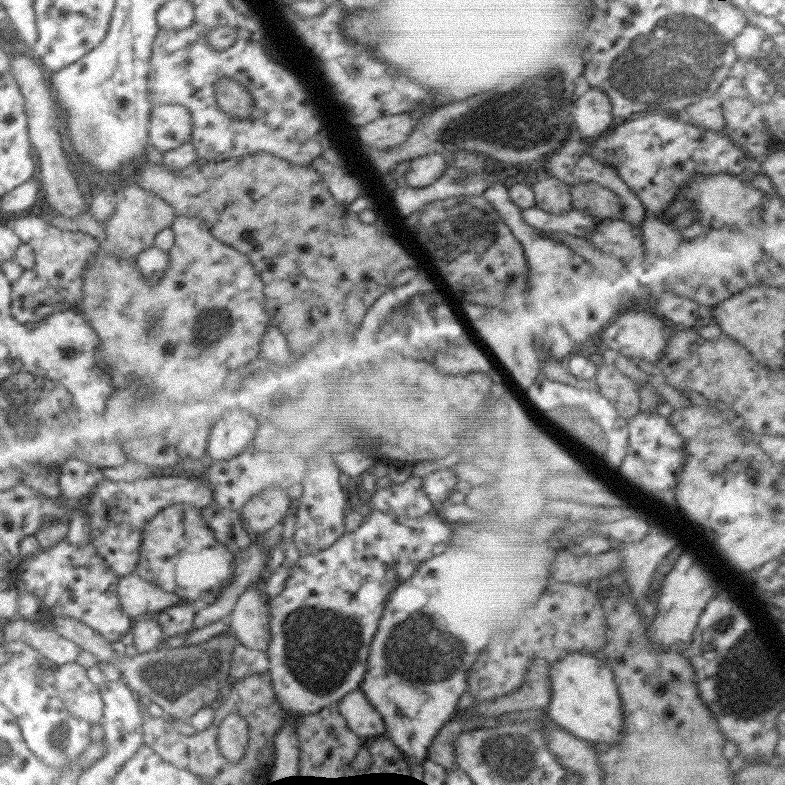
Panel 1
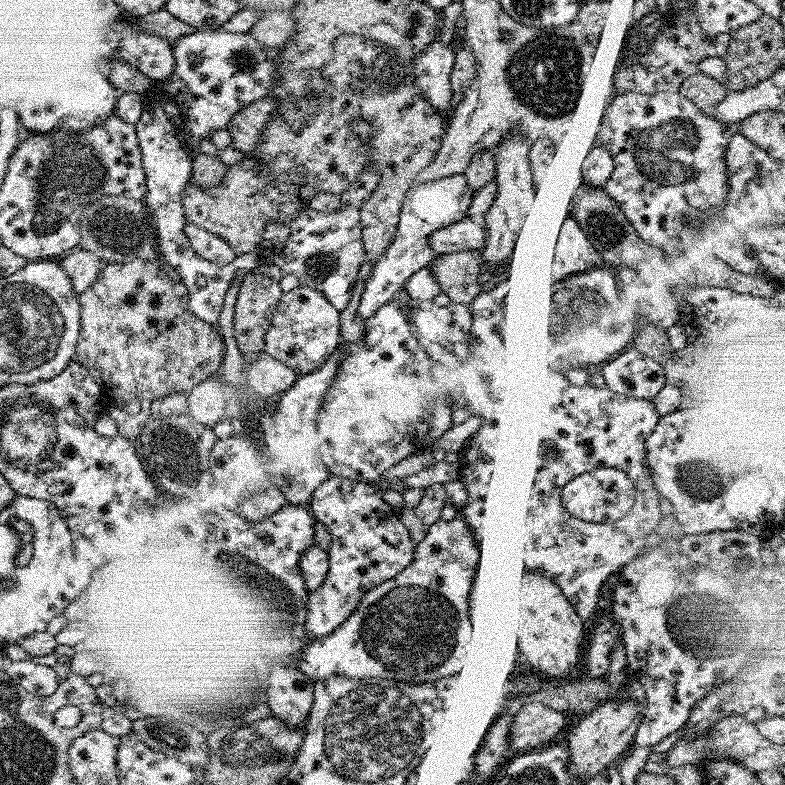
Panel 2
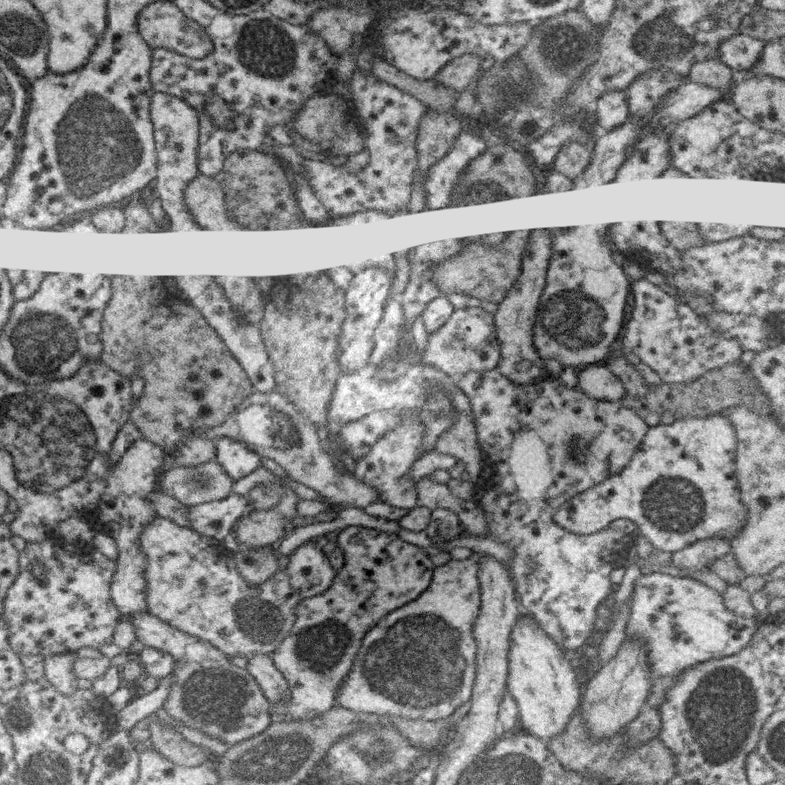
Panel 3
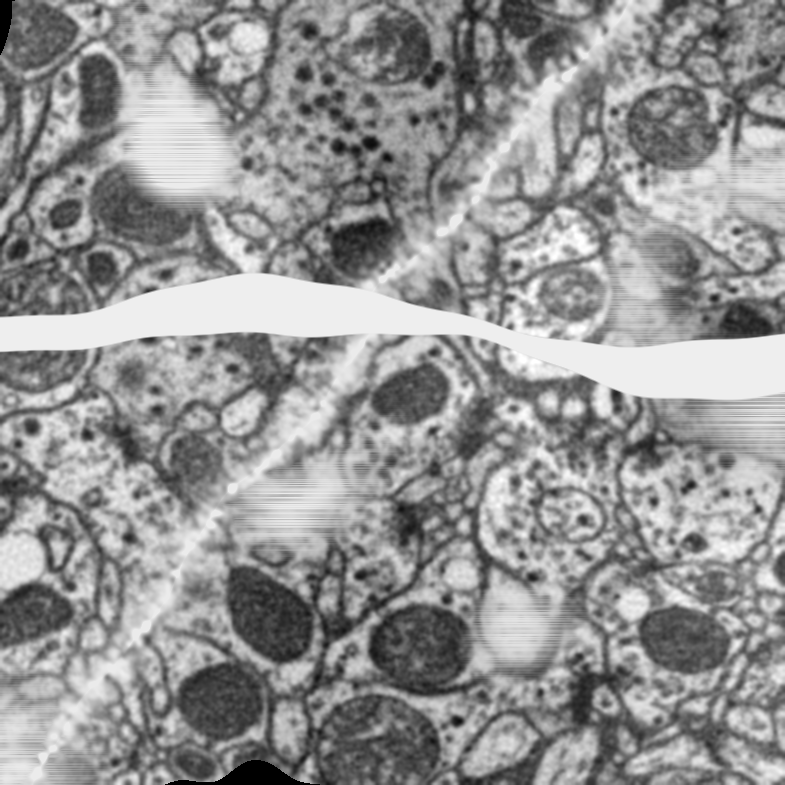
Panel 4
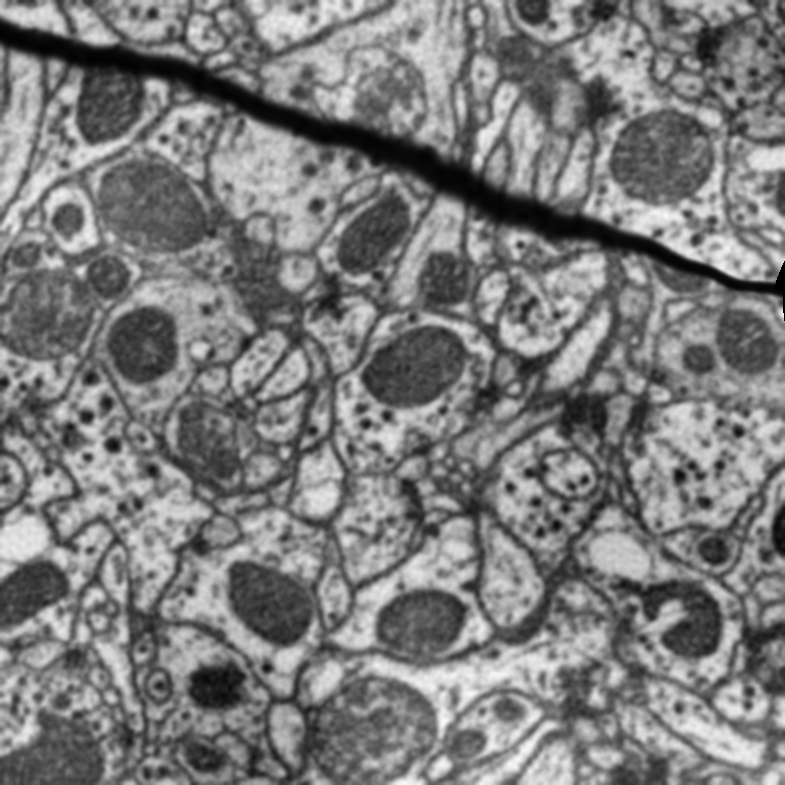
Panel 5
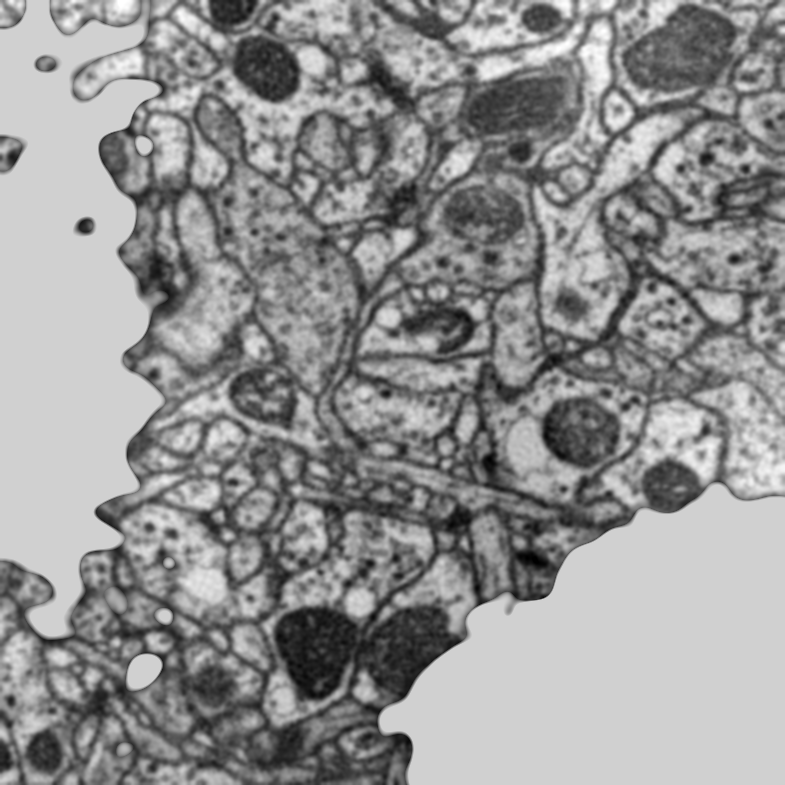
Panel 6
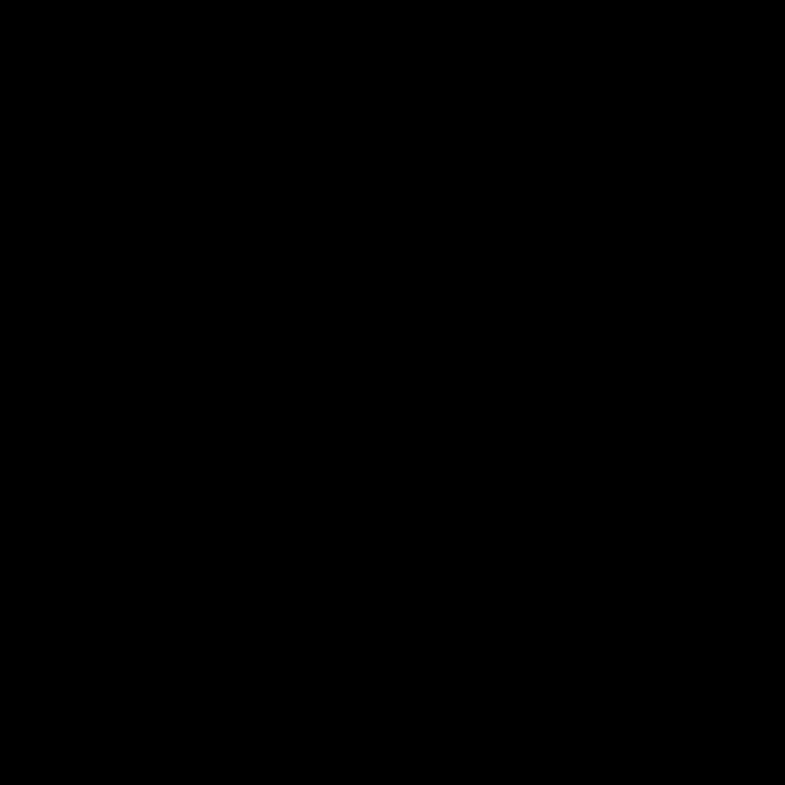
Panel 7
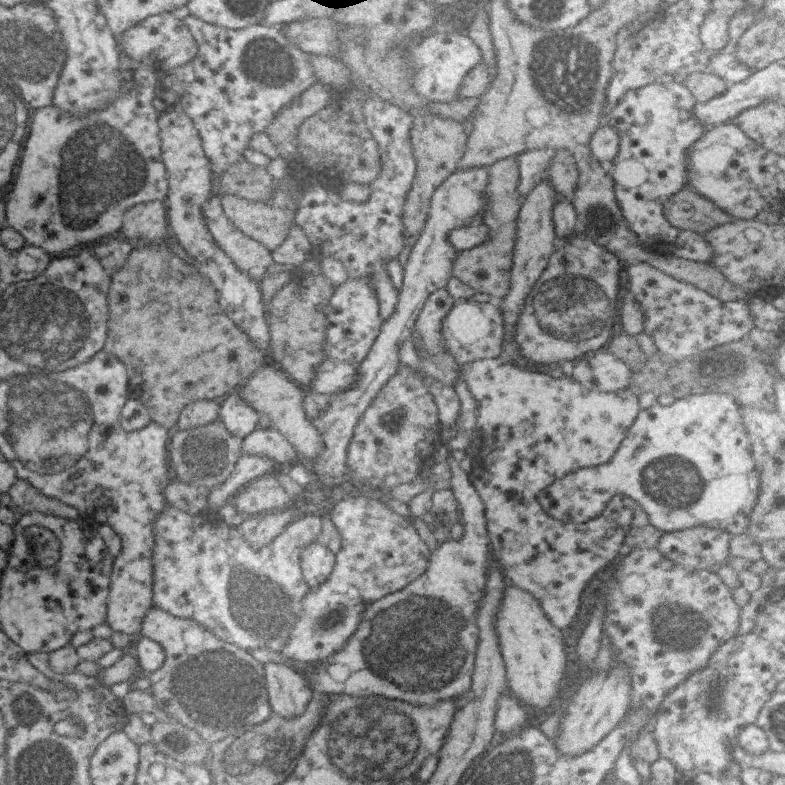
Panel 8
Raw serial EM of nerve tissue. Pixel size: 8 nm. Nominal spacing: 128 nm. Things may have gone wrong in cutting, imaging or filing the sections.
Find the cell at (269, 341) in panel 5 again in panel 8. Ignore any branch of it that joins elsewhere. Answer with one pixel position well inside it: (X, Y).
(235, 413)

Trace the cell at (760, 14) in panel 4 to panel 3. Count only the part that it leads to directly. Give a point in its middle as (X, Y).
(764, 25)

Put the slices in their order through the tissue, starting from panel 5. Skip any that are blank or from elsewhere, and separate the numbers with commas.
5, 4, 2, 8, 3, 6, 1

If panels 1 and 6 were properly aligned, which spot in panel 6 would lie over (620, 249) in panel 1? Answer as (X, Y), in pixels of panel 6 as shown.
(641, 235)

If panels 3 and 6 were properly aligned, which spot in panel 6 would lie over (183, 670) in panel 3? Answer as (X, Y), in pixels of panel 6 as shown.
(182, 658)

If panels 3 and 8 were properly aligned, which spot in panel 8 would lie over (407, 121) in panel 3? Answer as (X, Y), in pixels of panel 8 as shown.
(408, 140)

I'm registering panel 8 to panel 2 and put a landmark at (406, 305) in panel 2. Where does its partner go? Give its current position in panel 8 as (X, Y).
(443, 306)

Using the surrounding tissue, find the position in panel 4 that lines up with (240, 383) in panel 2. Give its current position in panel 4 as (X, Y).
(276, 412)

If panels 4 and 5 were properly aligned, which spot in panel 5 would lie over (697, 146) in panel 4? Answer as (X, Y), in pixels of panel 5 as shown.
(687, 175)

